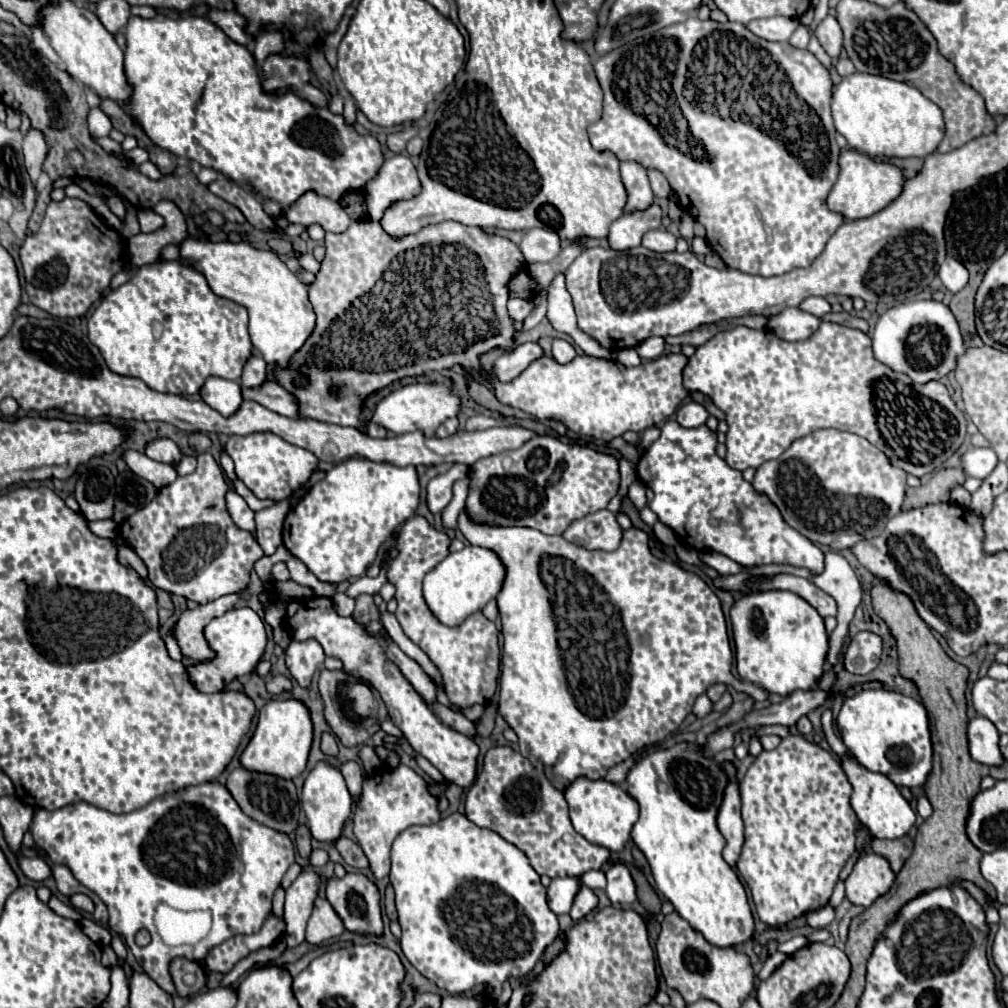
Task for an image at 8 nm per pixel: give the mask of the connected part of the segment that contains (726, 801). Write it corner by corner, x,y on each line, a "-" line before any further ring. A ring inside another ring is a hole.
722,762
720,768
728,774
728,786
724,788
724,798
718,810
718,830
726,838
724,846
724,860
736,868
736,860
740,856
740,848
744,844
744,824
740,816
740,792
736,784
736,766
732,762

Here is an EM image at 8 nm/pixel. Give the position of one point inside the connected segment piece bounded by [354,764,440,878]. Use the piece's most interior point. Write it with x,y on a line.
392,800

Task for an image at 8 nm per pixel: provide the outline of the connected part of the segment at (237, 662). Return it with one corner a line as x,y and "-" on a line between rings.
232,608
224,616
214,618
204,628
204,636
206,636
206,642
216,656
212,660
204,660
204,662
188,666
186,672
188,672
192,686
200,692
206,692
206,694
222,692
226,688
226,684
236,680
240,674
254,672
258,660
264,654
264,646
266,646
264,622
250,608

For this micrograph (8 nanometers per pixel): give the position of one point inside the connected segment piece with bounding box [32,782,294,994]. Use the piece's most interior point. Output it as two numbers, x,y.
195,849

